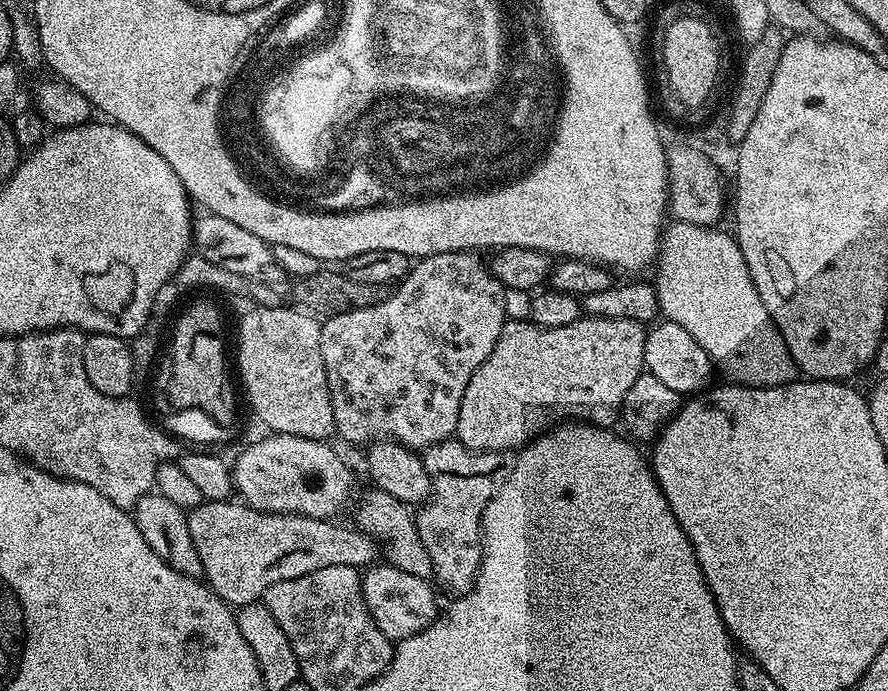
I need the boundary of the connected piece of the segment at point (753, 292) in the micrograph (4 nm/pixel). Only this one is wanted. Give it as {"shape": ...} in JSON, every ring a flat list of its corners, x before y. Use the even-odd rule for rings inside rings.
{"shape":[[680,220,663,229,660,254,654,265,659,315,688,331,694,342,706,350,725,381,750,388,790,384,798,376,796,363,762,298,758,298,758,286,750,278,735,235,719,230]]}

